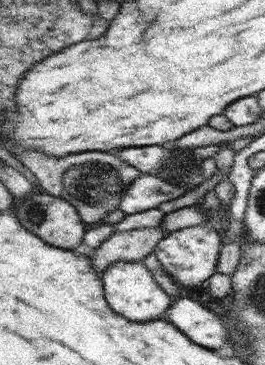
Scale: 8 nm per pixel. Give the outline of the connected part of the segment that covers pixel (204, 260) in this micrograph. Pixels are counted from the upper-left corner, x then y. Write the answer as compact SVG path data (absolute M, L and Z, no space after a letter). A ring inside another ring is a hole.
M207 220L206 224L183 228L183 230L167 234L155 246L154 254L161 262L163 269L175 280L177 286L199 287L204 280L216 274L215 268L221 248L222 238L213 229L211 222Z

